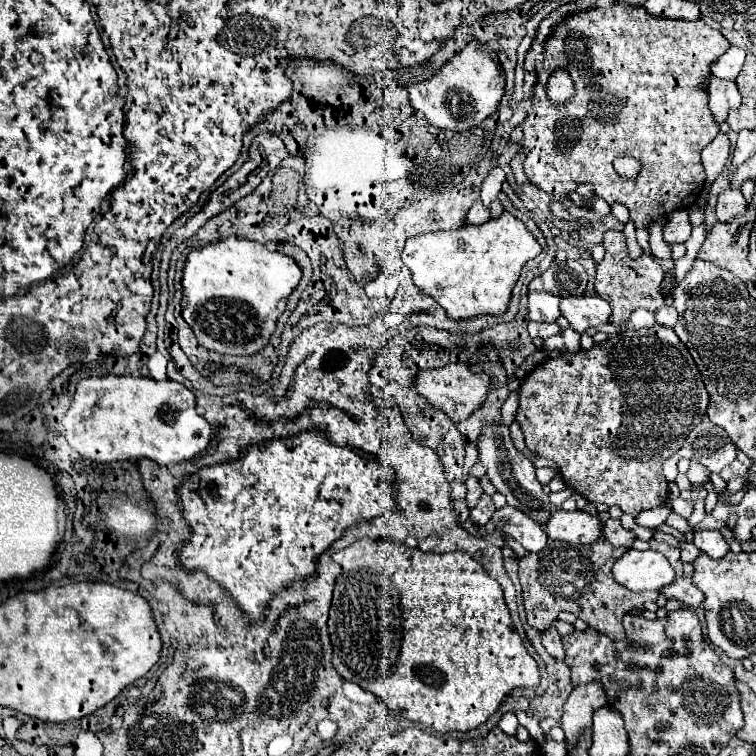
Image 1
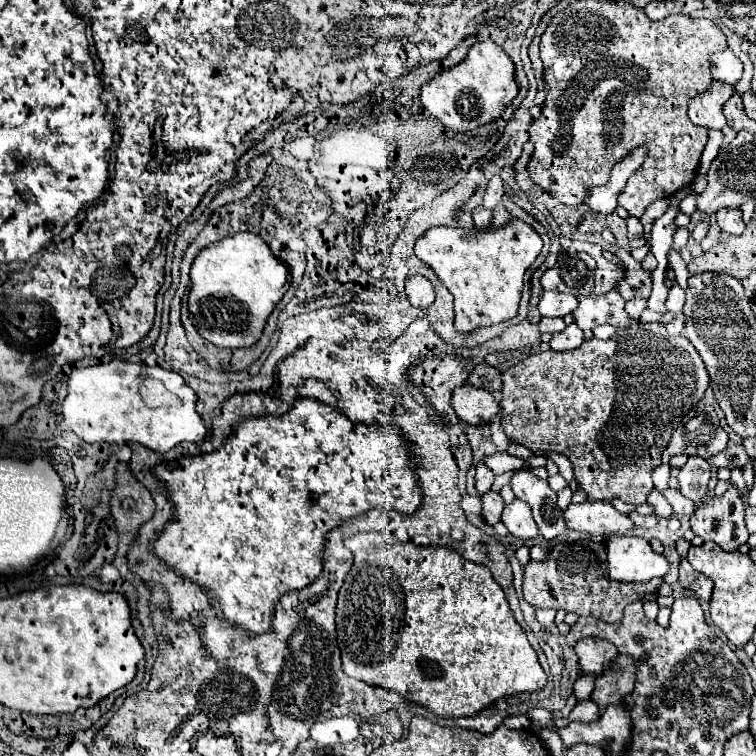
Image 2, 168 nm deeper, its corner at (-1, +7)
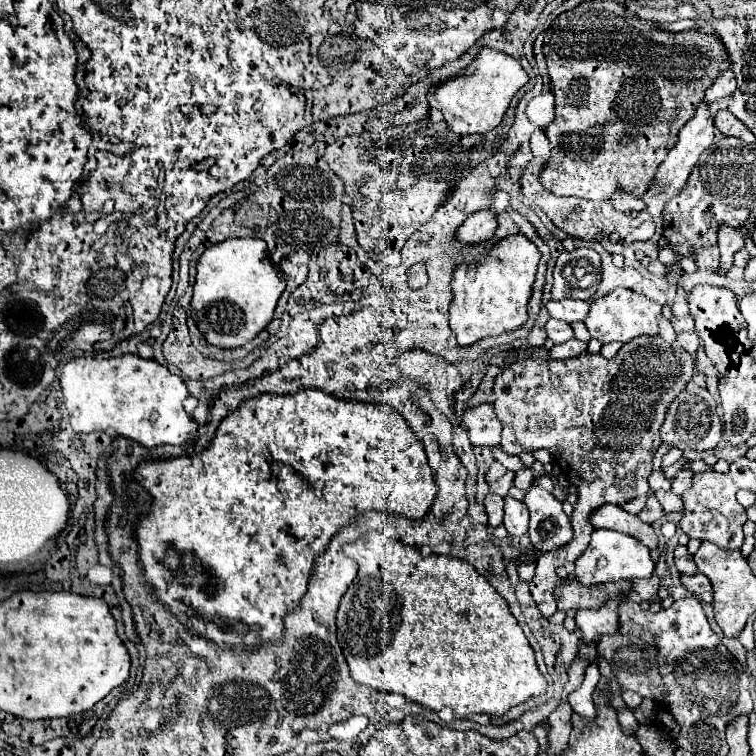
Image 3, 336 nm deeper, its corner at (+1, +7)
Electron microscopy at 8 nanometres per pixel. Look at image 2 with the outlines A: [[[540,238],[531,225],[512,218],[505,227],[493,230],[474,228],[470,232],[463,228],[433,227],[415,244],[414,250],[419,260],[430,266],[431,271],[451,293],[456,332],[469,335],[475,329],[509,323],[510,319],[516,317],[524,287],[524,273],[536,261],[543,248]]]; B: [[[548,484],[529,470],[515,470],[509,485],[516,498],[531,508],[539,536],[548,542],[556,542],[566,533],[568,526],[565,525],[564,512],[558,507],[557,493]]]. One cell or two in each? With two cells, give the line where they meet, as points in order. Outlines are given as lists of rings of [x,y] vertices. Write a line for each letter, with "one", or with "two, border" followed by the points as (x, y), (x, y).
A: one
B: one

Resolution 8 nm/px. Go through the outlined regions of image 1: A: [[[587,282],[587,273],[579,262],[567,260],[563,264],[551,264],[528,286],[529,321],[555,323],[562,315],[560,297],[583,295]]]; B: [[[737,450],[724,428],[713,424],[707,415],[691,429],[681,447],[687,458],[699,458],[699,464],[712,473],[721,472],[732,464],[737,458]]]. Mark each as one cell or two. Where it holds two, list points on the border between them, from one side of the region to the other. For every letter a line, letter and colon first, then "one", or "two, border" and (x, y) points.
A: two, border (529, 291), (544, 290), (559, 297)
B: one

